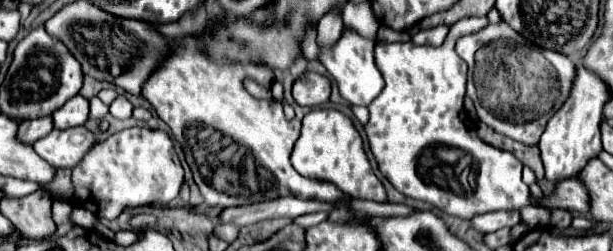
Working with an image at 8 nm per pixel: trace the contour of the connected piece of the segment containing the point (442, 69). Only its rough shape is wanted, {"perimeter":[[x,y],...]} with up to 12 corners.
{"perimeter":[[451,27],[375,43],[369,137],[397,191],[449,215],[529,205],[523,163],[477,137]]}

